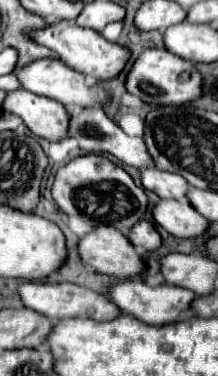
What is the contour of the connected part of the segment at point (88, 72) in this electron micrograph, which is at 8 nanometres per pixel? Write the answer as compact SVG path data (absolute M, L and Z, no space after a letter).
M61 21L57 25L51 25L47 29L39 29L39 31L31 31L29 33L39 45L51 49L57 53L57 57L67 63L71 69L77 69L79 73L83 73L85 77L93 79L93 81L109 81L115 79L127 65L131 51L121 47L119 43L111 43L105 37L101 37L99 33L91 31L91 29L81 29L77 25L69 25L67 21Z

